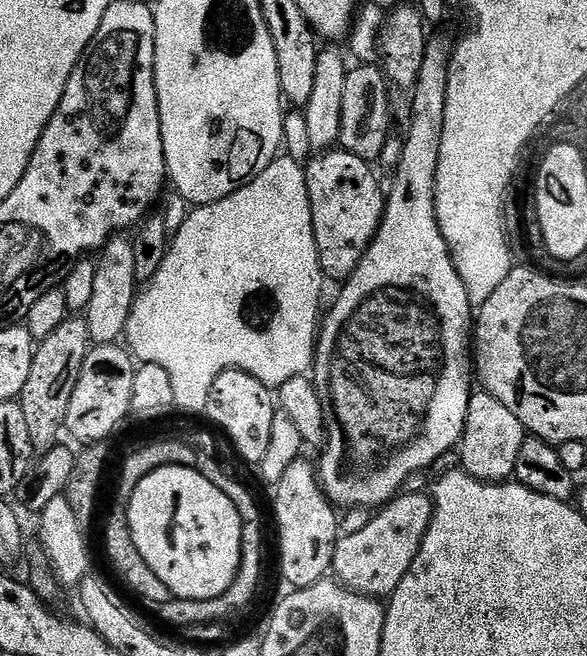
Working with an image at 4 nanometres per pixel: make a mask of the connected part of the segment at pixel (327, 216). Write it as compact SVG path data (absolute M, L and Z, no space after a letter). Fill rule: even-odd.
M325 150L313 155L304 168L320 269L329 281L347 280L370 246L384 216L386 192L383 187L380 189L380 180L372 168L369 161L343 150Z

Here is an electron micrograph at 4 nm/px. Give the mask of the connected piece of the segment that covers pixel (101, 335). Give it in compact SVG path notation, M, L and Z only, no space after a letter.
M127 235L111 236L99 249L95 257L94 294L86 309L89 338L93 345L115 344L126 330L126 322L132 313L132 303L136 300L138 281L136 279L136 263L134 262L134 246Z

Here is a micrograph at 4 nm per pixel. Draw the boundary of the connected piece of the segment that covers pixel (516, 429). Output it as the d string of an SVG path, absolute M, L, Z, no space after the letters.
M475 391L467 407L464 432L458 448L462 460L460 466L476 480L503 483L515 473L518 453L527 435L518 418L506 409L501 400L486 391Z

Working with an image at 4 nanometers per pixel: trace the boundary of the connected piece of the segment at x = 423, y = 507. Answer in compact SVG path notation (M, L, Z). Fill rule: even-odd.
M401 491L375 513L369 524L361 526L349 536L341 535L336 541L331 571L345 588L373 598L391 597L392 591L406 578L418 550L430 530L432 521L432 497L427 491Z

